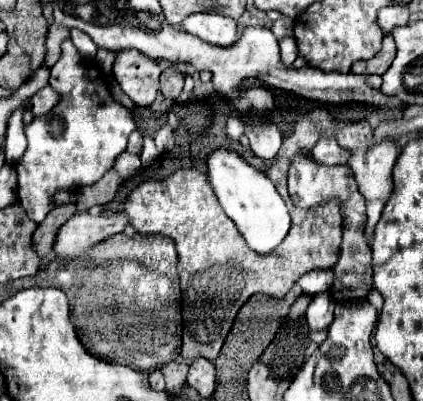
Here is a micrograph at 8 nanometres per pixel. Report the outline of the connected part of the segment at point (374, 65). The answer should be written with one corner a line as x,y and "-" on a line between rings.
385,36
383,38
383,48
379,54
375,54
369,60
359,60
351,66
351,72
355,74
379,74
383,76
383,72
387,72
391,60
395,58
395,42
393,36

